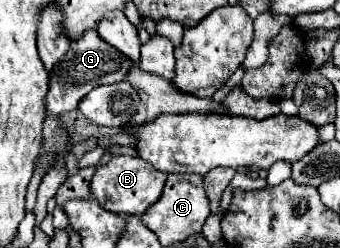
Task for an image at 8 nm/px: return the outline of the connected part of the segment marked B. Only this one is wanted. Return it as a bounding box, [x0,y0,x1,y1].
[91,155,167,215]

